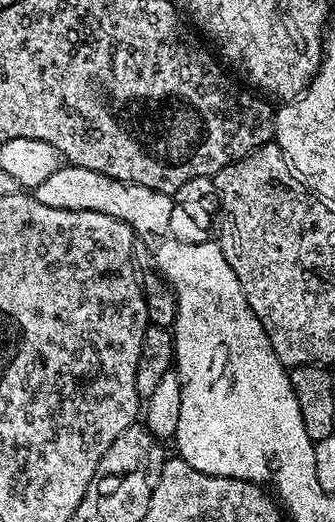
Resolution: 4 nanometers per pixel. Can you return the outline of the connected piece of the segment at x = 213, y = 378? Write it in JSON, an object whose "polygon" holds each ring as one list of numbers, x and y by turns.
{"polygon":[[70,164,61,165,59,170,53,172,47,180,34,187,33,193,37,200,41,200,41,204,49,204,49,208,101,212,102,214,113,216,125,224,129,224,132,234,135,235,141,246,144,246,151,253,151,258,155,261,153,263,154,269,162,274,165,281,171,285,171,290,175,293,175,299,177,300,177,316,175,317,175,325,173,327,175,340,175,361,173,366,179,375,179,383,181,384,181,417,177,420,177,432,173,439,173,445,179,449,176,450,178,457,184,458,190,466,197,468,197,472,205,472,209,476,240,478,243,481,258,484,272,482,284,503,289,503,293,497,297,496,297,488,299,486,317,486,317,467,316,457,314,456,315,443,311,441,309,432,305,428,305,420,301,416,301,408,297,404,297,396,293,392,293,384,291,383,288,367,283,366,281,360,278,359,277,354,274,352,266,328,263,327,263,320,256,316,253,308,249,306,249,301,246,300,245,292,242,291,236,273,233,272,233,268,225,260,222,248,217,248,216,250,191,250,190,244,179,242,176,238,171,237,169,233,169,216,175,207,172,195,162,194,153,188,145,188,141,184,113,180,101,172,93,172,89,168,81,168,80,166]]}

